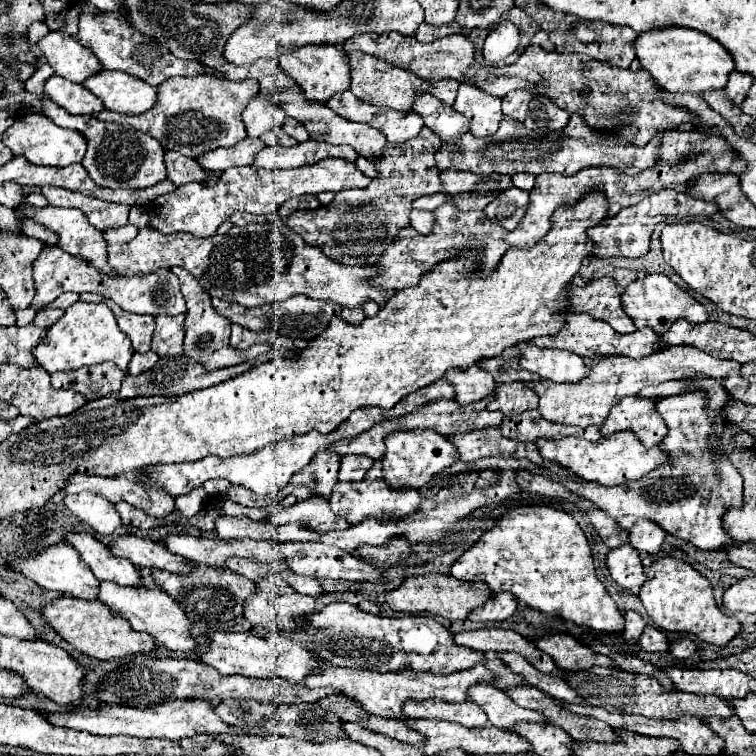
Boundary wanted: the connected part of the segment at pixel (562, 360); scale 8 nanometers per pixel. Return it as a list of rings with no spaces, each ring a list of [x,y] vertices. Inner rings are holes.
[[[526,343],[522,349],[520,367],[554,383],[578,383],[580,379],[588,377],[590,371],[586,361],[572,351],[540,349],[530,343]]]

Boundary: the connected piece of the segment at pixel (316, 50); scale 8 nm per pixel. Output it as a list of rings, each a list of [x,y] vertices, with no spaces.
[[[318,45],[296,49],[296,53],[288,53],[288,57],[280,57],[280,66],[288,77],[296,81],[296,85],[304,91],[306,101],[328,103],[330,97],[350,89],[348,77],[348,61],[344,61],[344,51],[340,45]]]

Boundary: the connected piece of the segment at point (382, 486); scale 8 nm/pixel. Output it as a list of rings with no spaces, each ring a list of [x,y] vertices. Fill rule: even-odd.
[[[374,461],[374,467],[366,473],[364,481],[358,483],[336,483],[332,487],[332,495],[330,495],[330,507],[336,515],[344,517],[348,523],[360,523],[364,517],[368,515],[376,515],[376,517],[404,517],[408,513],[412,513],[412,509],[416,509],[416,505],[420,503],[420,493],[416,489],[410,487],[390,487],[384,481],[384,473],[380,469],[380,461]]]

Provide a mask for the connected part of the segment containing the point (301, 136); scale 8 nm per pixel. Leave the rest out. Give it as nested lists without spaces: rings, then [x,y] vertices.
[[[288,117],[282,127],[284,127],[284,131],[286,131],[290,137],[294,137],[298,143],[310,139],[310,137],[308,137],[308,131],[304,129],[304,125],[300,125],[298,121],[292,121],[292,117]]]

